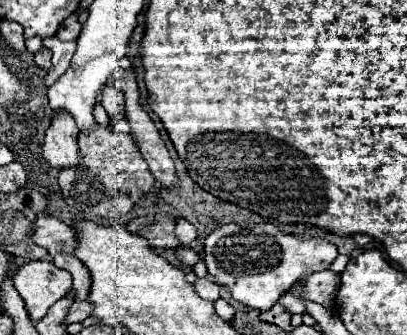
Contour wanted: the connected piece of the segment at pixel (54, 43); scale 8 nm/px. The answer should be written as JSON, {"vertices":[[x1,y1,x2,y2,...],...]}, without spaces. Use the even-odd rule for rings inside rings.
{"vertices":[[52,36,43,39,42,42,44,47,52,51,53,66,43,80,45,86,51,86,69,68,71,58,75,54,75,40,73,42,61,42,56,36]]}

